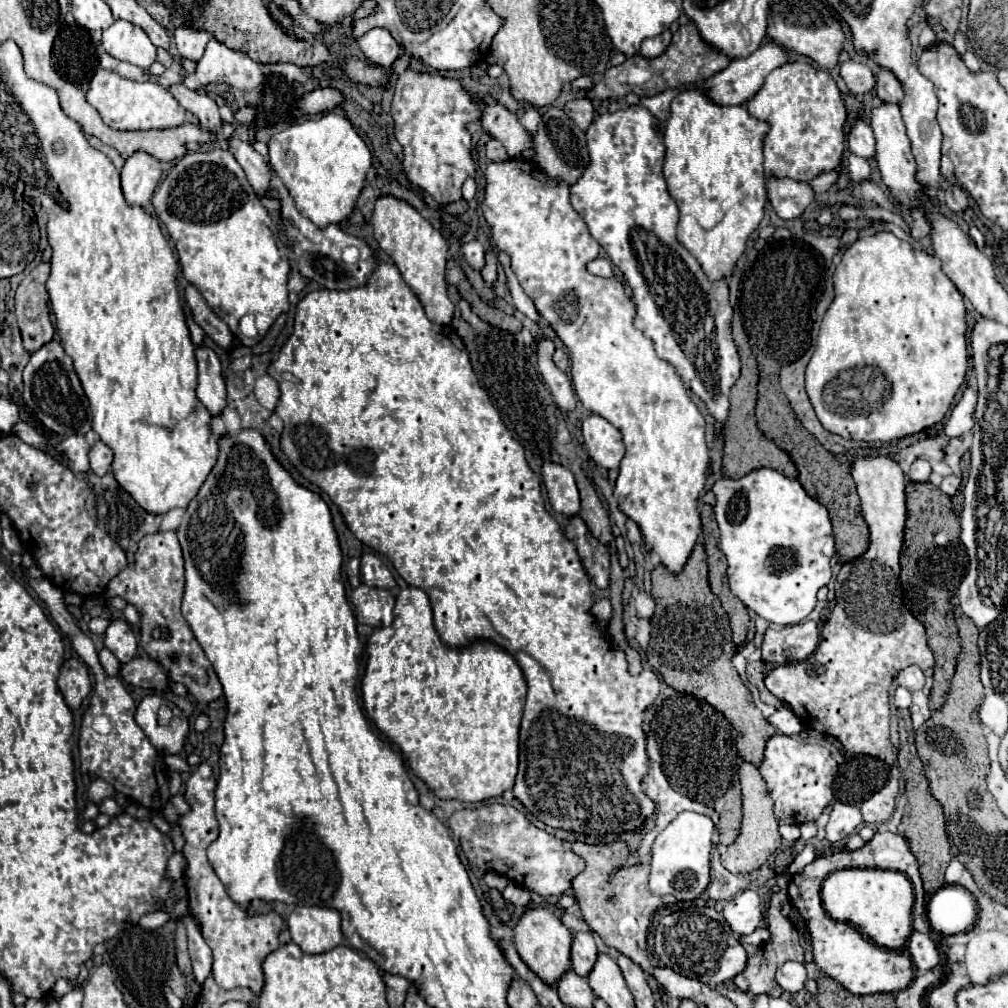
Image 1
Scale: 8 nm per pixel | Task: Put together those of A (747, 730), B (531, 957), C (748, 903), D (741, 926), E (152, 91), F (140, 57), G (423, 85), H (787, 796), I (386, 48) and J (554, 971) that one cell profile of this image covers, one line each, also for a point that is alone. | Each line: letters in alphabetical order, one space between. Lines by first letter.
A
B J
C D
E
F
G
H
I

